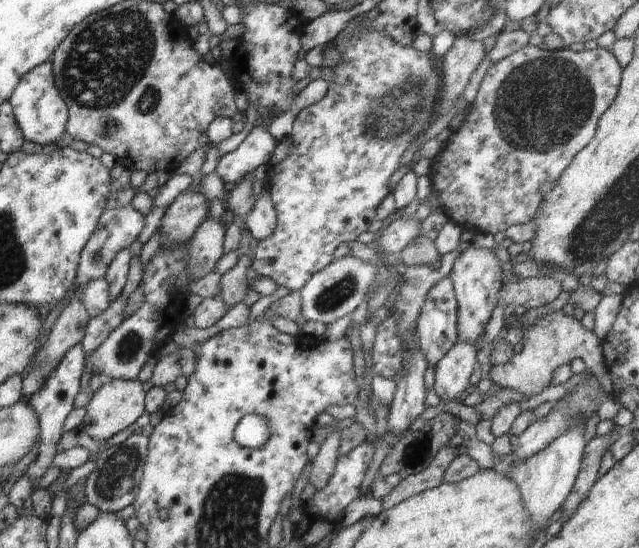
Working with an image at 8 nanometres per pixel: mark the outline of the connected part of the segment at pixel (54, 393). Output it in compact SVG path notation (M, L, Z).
M80 343L68 351L65 358L58 364L58 367L45 379L44 385L27 399L39 419L39 451L23 474L29 480L27 484L31 486L31 491L36 491L40 488L38 483L46 475L46 471L51 467L52 460L57 454L56 446L63 434L64 419L75 407L74 399L76 399L76 395L82 391L80 386L82 379L80 377L82 377L84 364L85 352Z

